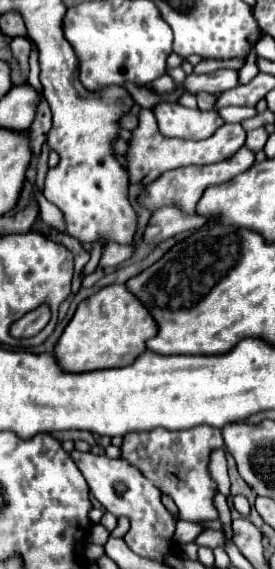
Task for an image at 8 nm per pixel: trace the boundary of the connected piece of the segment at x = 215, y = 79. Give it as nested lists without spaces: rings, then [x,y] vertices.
[[[219,69],[215,73],[207,73],[207,75],[189,75],[183,85],[193,95],[197,91],[207,91],[207,93],[219,95],[219,93],[239,85],[239,75],[237,73],[239,73],[237,69]]]

